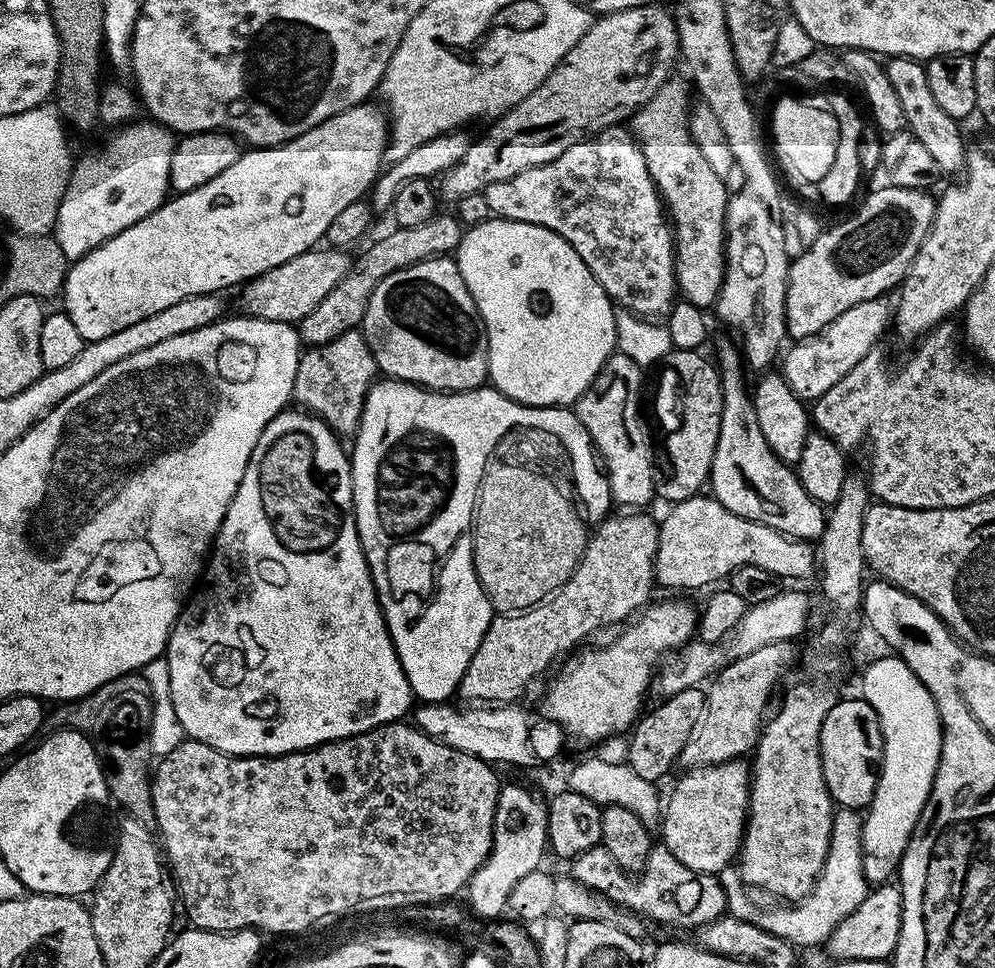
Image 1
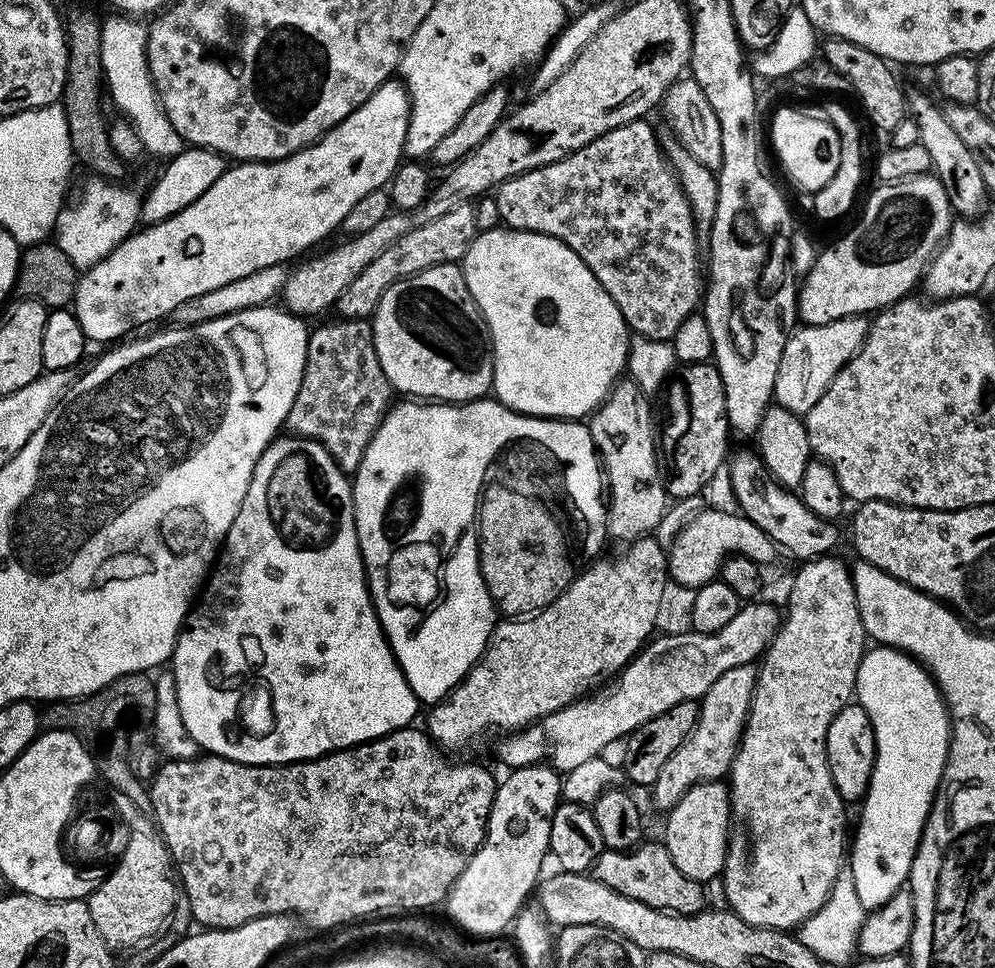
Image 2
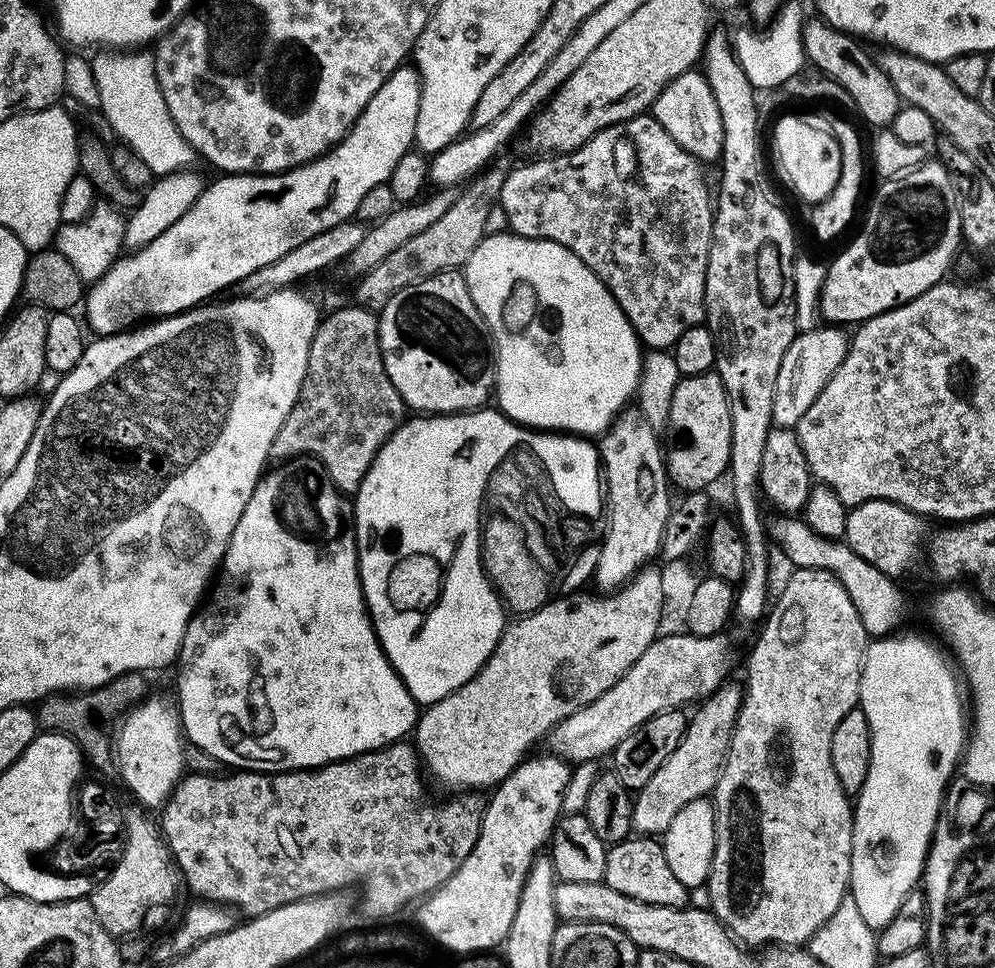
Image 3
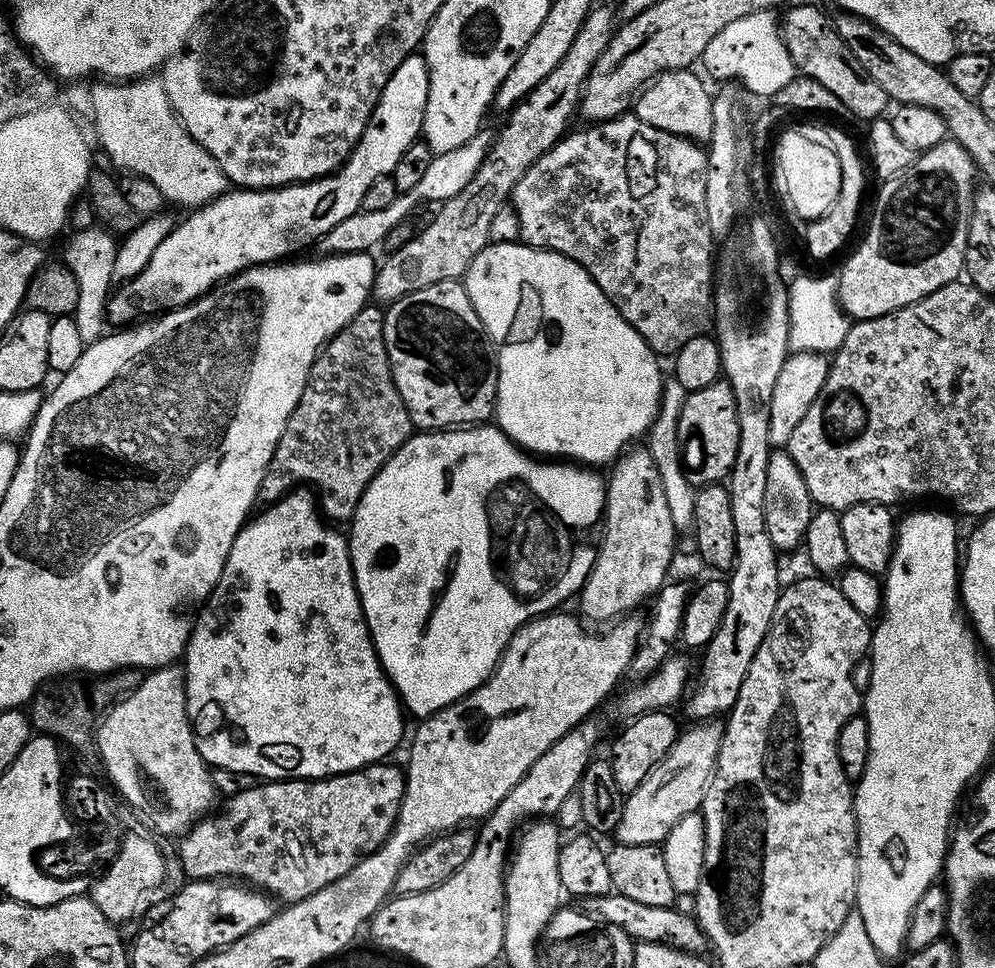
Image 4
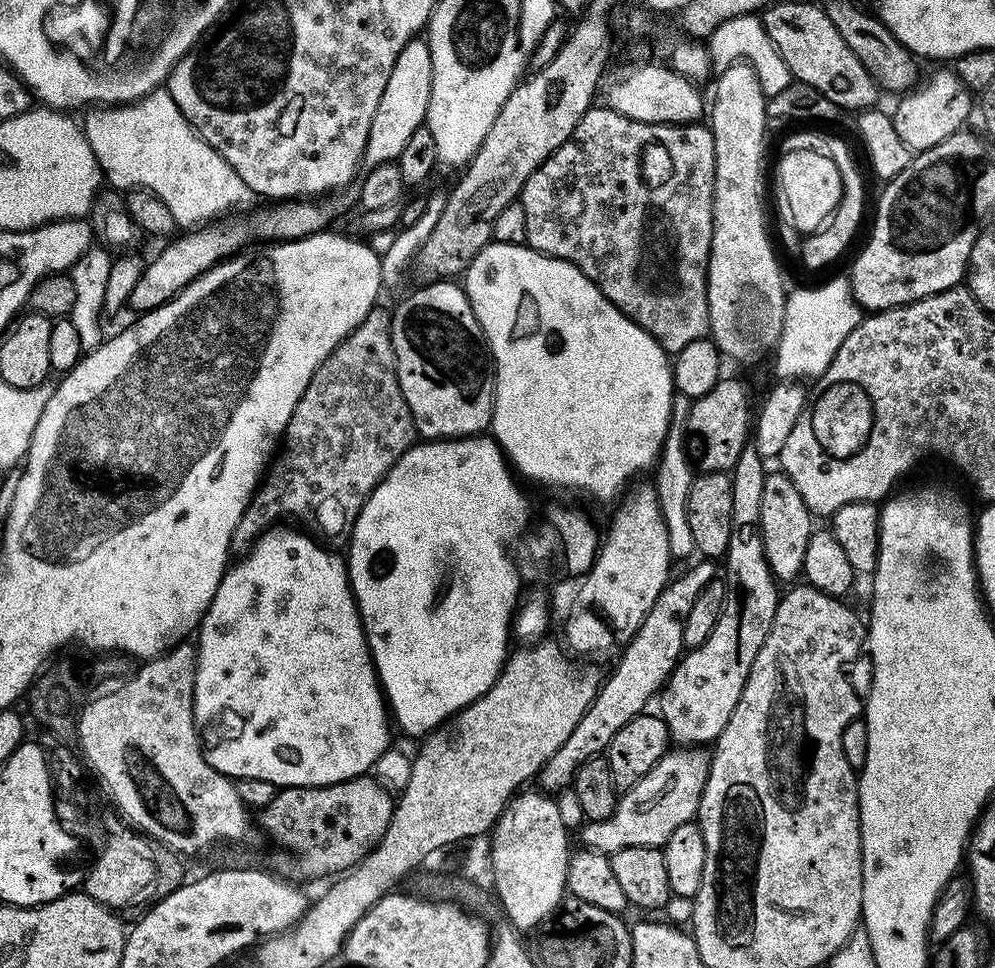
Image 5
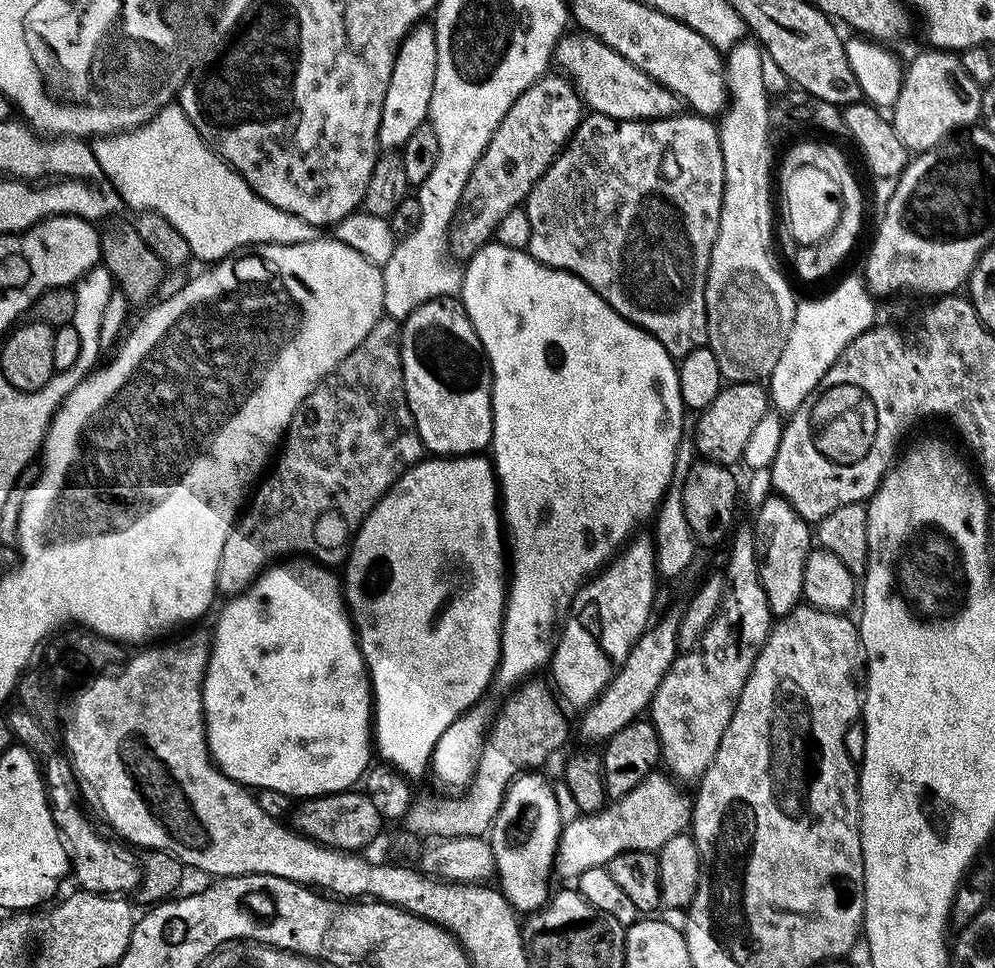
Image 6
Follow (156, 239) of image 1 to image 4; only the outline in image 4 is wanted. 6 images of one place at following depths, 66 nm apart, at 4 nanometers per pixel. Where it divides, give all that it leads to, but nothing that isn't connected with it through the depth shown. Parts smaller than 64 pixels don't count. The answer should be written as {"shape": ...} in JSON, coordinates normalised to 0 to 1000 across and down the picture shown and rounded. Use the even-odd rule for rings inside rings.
{"shape":[[[415,56],[406,61],[400,68],[400,72],[396,72],[396,76],[392,76],[392,85],[388,85],[388,89],[384,93],[384,97],[380,101],[380,105],[374,115],[374,121],[368,126],[368,134],[364,138],[364,143],[360,143],[360,147],[356,151],[356,155],[351,159],[349,165],[346,166],[343,174],[339,174],[337,178],[333,178],[330,182],[325,182],[319,186],[308,186],[304,190],[288,190],[282,194],[237,194],[236,196],[226,197],[215,207],[209,208],[208,211],[200,212],[185,228],[178,230],[171,242],[167,242],[167,246],[163,246],[159,258],[155,258],[155,262],[151,262],[151,271],[147,271],[147,275],[135,286],[134,289],[122,292],[117,301],[114,301],[109,307],[107,315],[107,331],[113,337],[129,337],[134,333],[144,332],[146,329],[156,327],[158,324],[164,324],[175,318],[183,318],[186,314],[192,314],[193,311],[210,302],[212,298],[216,298],[218,293],[226,290],[231,285],[237,285],[246,277],[253,277],[257,273],[271,273],[274,271],[284,270],[286,267],[292,265],[301,256],[306,256],[310,251],[321,249],[322,245],[332,239],[335,233],[340,233],[340,229],[344,229],[344,225],[352,225],[352,221],[363,218],[363,211],[368,201],[368,196],[380,185],[385,182],[393,183],[396,171],[400,171],[404,159],[408,159],[408,154],[415,149],[417,145],[423,144],[426,134],[426,119],[428,118],[428,101],[432,93],[432,81],[430,80],[430,69],[426,63],[425,57]]]}

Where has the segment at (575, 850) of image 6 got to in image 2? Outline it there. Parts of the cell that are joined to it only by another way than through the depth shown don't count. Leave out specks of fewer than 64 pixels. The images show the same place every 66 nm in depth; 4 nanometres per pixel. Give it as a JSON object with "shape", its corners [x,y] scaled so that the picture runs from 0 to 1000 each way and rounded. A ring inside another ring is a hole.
{"shape":[[[756,686],[738,688],[730,692],[730,696],[726,696],[726,700],[722,700],[722,705],[718,705],[718,709],[714,709],[714,713],[710,713],[710,717],[702,724],[704,737],[697,754],[689,767],[685,767],[685,771],[673,779],[669,791],[665,791],[661,804],[653,811],[655,826],[664,835],[664,840],[671,840],[685,824],[685,820],[689,820],[689,816],[697,811],[724,806],[735,799],[736,785],[744,773],[756,719],[760,716],[760,696],[761,691]]]}

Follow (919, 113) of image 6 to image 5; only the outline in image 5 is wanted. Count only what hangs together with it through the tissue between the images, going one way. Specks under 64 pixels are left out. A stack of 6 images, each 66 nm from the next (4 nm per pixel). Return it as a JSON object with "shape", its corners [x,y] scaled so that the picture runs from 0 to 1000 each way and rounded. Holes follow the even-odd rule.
{"shape":[[[945,68],[942,74],[931,77],[916,94],[908,96],[901,107],[901,116],[895,117],[898,134],[906,139],[907,147],[919,157],[929,156],[950,145],[958,136],[970,131],[973,119],[979,116],[979,99],[973,94],[960,73]]]}

